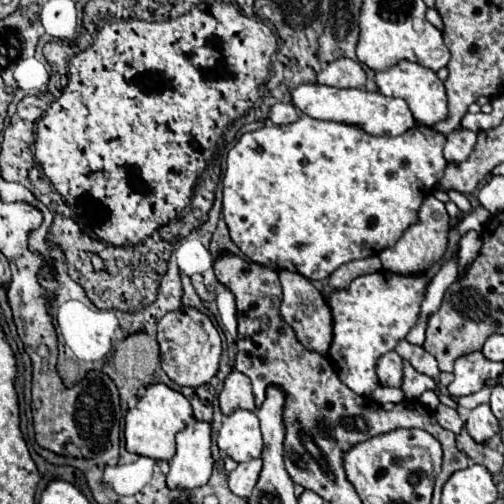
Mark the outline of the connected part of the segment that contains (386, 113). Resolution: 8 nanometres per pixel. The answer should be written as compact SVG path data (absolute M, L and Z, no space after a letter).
M300 84L292 90L292 104L316 120L334 120L334 122L346 122L356 124L368 134L386 134L386 136L400 136L416 126L416 120L412 116L412 110L402 98L388 98L380 92L366 92L356 88L332 88L332 86L320 86L320 84Z

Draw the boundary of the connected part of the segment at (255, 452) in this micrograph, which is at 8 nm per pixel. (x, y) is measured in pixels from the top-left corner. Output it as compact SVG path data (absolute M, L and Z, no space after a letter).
M236 410L234 414L226 416L218 432L216 444L236 462L260 458L262 436L256 414L248 410Z

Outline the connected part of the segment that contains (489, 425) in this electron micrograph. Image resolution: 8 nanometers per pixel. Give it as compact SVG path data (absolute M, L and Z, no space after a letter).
M480 404L474 410L470 410L466 420L466 430L476 442L486 442L496 432L500 432L500 424L496 416L490 412L488 404Z

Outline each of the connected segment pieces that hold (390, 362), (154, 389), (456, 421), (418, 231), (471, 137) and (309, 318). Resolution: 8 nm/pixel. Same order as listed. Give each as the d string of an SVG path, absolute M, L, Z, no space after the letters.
M396 352L384 354L378 360L376 374L382 386L400 386L402 384L402 358Z
M152 384L146 388L146 394L138 400L138 404L126 414L126 428L124 428L126 450L140 456L148 456L152 460L170 462L172 456L176 454L174 436L180 430L184 430L190 420L192 420L192 406L180 392L168 388L166 384Z
M440 404L438 410L436 410L436 414L438 414L438 424L440 424L442 428L446 428L446 430L450 430L450 432L454 432L454 434L460 434L460 430L464 428L464 422L460 420L460 416L458 416L456 410Z
M432 194L426 196L420 206L418 216L420 216L420 222L412 224L394 246L390 246L378 254L384 270L402 274L402 276L424 274L426 270L430 270L436 262L440 262L444 258L446 246L448 246L448 232L450 232L450 216L446 212L444 202L436 200Z
M458 130L458 132L452 132L448 138L446 138L446 146L444 146L444 158L452 164L460 164L464 162L472 150L474 150L474 144L476 144L476 132L472 130Z
M282 270L280 272L280 282L282 282L282 288L284 288L280 318L294 330L298 342L306 350L318 352L320 356L328 358L328 350L330 350L330 344L332 344L332 312L330 312L324 296L322 296L322 292L318 288L314 288L312 282L306 280L298 272Z

